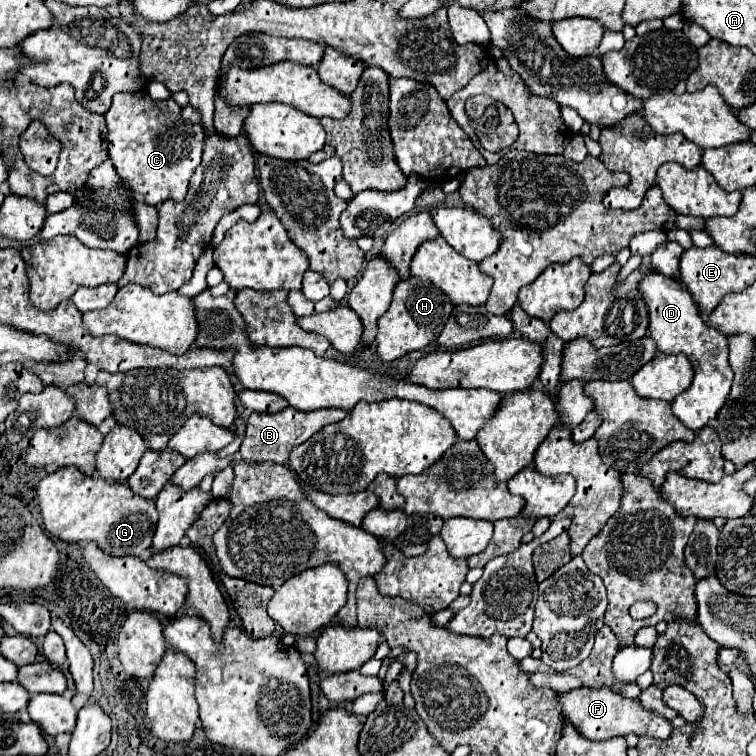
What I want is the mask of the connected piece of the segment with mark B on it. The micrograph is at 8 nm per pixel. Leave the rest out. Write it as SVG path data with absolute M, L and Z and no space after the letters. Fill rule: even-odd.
M292 406L274 412L274 414L260 414L252 412L248 422L246 422L246 436L240 446L240 458L246 462L258 462L258 460L268 460L276 464L286 464L288 462L288 452L302 442L306 442L312 434L316 434L322 426L326 424L336 424L340 422L348 412L328 408L328 410L312 410L312 412L300 412Z

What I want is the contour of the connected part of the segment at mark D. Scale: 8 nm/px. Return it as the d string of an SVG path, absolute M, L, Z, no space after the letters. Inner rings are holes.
M652 272L644 276L644 282L640 282L640 290L648 302L650 312L648 334L656 340L660 352L684 354L692 362L694 382L686 392L676 396L676 400L672 402L672 410L684 426L698 432L708 424L708 420L716 418L718 410L726 404L732 386L732 368L728 366L728 340L724 334L720 336L718 330L712 330L704 324L696 302L678 280Z

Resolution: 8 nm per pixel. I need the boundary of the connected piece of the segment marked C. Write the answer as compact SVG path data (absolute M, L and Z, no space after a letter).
M140 90L136 94L116 94L112 108L104 114L110 132L110 160L134 194L140 194L140 200L150 206L160 206L164 200L180 202L202 158L204 128L182 120L180 112L182 108L172 98L158 102L146 90Z

